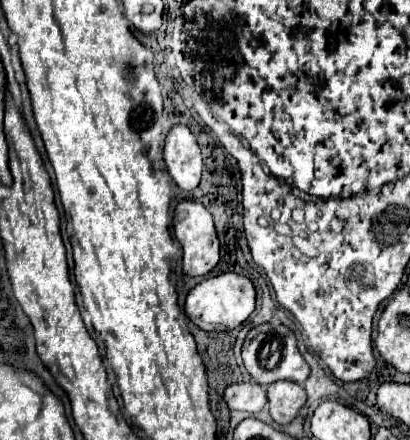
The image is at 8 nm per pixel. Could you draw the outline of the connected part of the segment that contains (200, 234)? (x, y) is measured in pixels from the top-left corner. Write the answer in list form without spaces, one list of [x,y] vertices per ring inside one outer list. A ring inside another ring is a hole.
[[[180,202],[174,210],[174,238],[182,244],[182,272],[186,276],[206,276],[214,270],[220,258],[220,242],[214,230],[210,212],[200,202]]]

